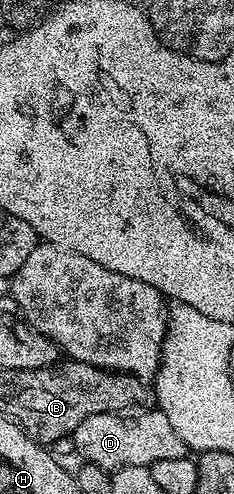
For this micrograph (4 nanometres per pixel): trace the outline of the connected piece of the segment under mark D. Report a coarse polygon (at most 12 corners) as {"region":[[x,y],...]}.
{"region":[[152,406],[90,414],[71,438],[107,470],[182,458],[189,448]]}

